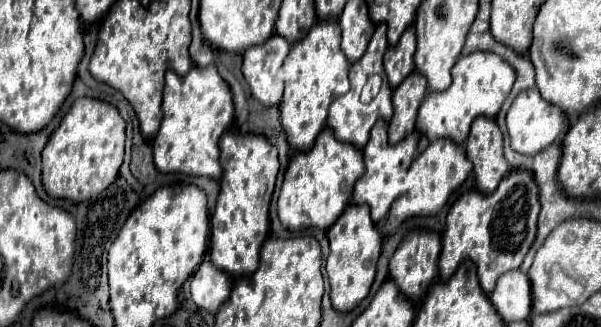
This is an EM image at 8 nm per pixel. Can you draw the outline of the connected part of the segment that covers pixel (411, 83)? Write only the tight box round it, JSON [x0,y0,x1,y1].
[389,70,427,144]

